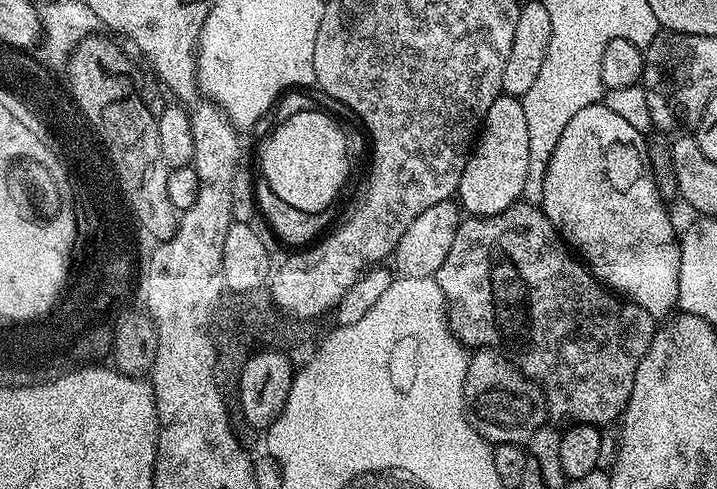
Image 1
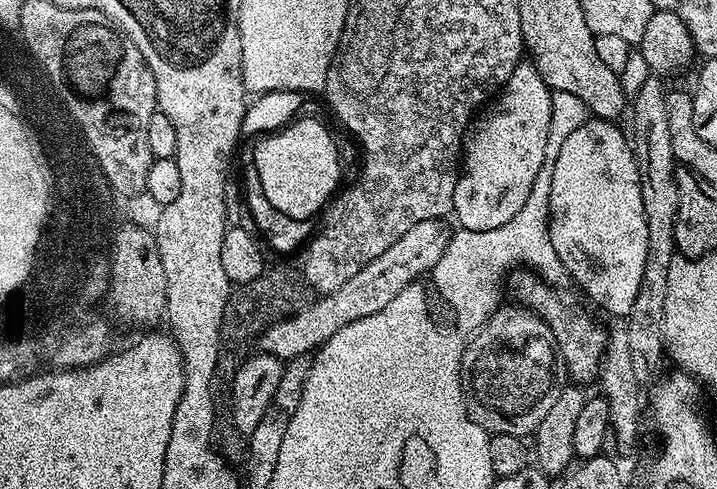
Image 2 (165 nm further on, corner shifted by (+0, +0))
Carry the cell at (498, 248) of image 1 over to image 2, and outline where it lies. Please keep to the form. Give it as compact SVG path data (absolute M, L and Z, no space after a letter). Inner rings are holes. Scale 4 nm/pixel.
M516 270L507 277L506 288L512 291L512 296L517 305L521 308L528 308L532 312L536 312L542 319L544 325L556 335L556 346L560 349L563 367L566 369L567 375L573 376L575 383L580 386L588 386L588 383L595 381L600 375L600 366L604 359L604 350L608 346L609 333L604 332L604 328L583 308L580 304L575 304L570 297L564 293L559 287L548 284L532 270Z

